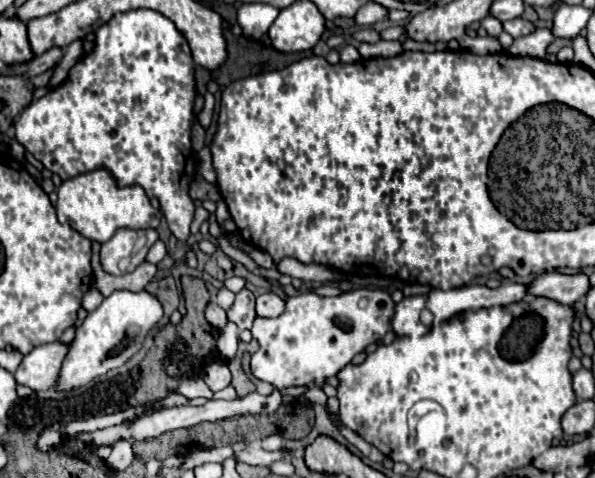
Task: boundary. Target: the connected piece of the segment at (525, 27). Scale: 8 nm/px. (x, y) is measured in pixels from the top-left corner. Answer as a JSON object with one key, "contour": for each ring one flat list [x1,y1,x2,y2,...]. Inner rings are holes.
{"contour":[[516,17,516,19,510,19,510,21,502,21,502,27,506,33,510,33,514,39,516,37,522,37,522,35,528,35,534,31,534,25,522,17]]}

